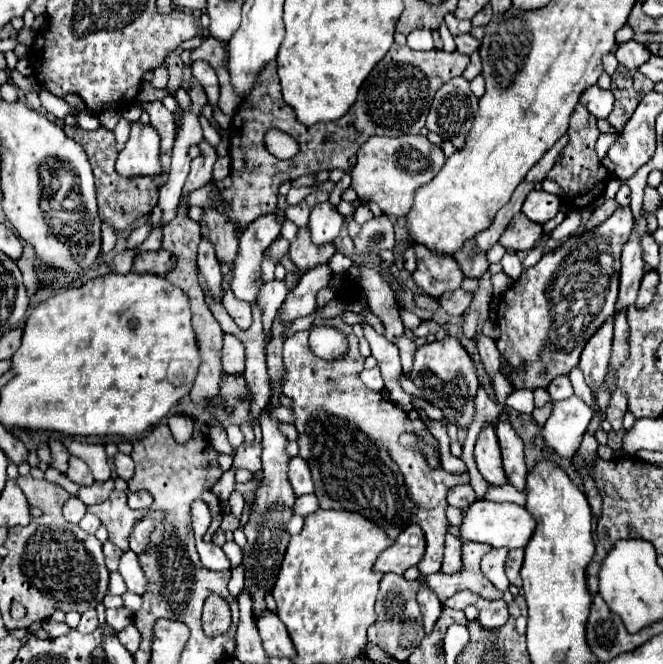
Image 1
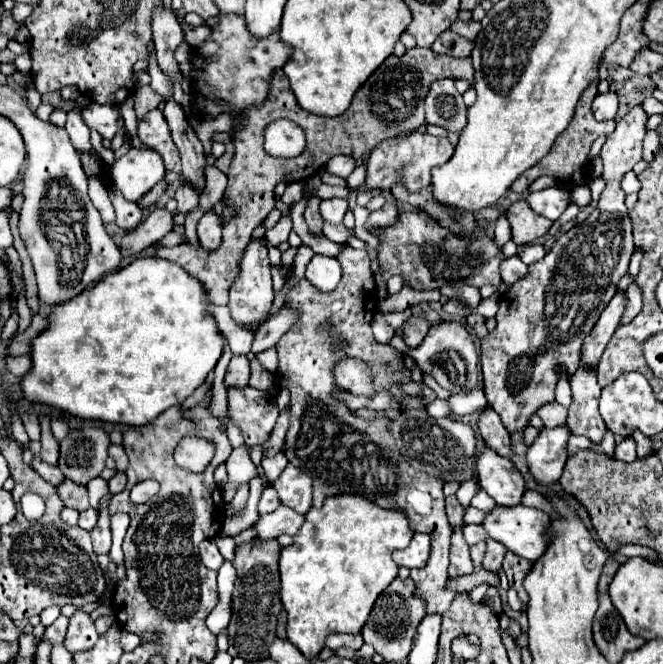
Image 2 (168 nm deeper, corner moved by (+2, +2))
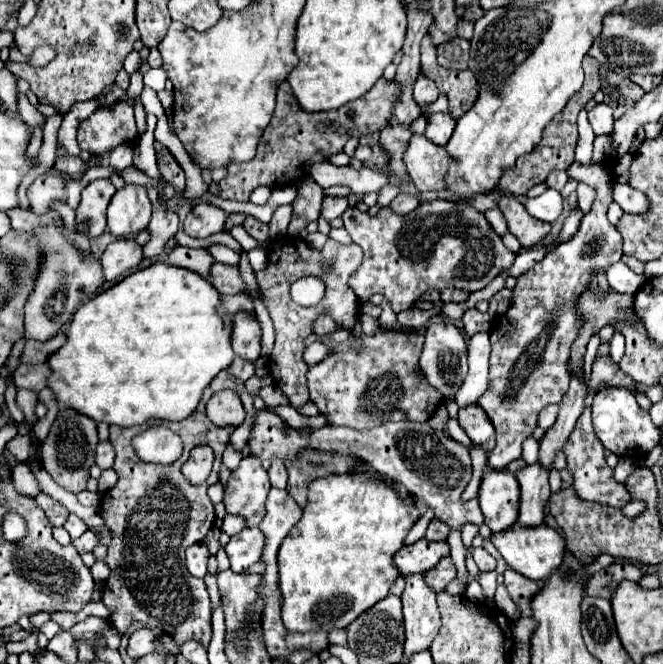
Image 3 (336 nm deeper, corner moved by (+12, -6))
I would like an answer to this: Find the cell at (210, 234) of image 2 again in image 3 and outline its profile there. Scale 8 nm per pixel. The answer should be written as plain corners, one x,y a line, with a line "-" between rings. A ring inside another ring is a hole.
198,204
186,216
184,232
194,238
208,238
210,234
222,232
226,218
228,218
228,214
224,210
220,210
218,206

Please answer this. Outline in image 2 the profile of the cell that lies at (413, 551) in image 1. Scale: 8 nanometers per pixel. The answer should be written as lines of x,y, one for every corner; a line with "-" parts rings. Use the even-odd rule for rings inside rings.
414,534
410,546
406,546
404,550
396,550
392,554
394,562
406,568
424,568
428,556
430,556
430,536
426,534

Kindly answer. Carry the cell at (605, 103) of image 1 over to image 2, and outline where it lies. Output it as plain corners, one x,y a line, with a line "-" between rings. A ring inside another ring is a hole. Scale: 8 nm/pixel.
608,90
606,94
596,94
592,102
592,112
596,120
612,120
618,110
618,96
616,92

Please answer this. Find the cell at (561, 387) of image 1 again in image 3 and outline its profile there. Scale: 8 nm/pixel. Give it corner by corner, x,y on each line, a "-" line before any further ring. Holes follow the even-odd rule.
549,405
545,407
539,414
538,426
547,430
557,419
559,407
558,405

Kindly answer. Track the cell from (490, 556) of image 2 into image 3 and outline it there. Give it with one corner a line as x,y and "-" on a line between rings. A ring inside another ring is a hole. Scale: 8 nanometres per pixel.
474,548
472,550
472,558
474,558
476,566
480,568
480,572
486,572
486,570
494,570
496,568
496,558
492,558
484,548

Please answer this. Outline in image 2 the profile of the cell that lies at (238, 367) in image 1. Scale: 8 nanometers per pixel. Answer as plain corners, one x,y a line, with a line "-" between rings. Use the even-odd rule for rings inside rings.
232,356
224,384
226,386
246,386
250,378
250,360
246,356

